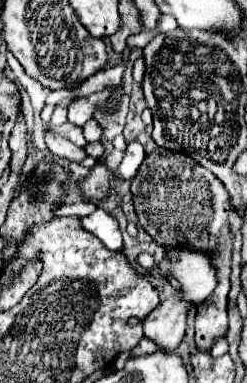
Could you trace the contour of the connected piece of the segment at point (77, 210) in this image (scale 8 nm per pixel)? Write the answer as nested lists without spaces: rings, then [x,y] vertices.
[[[73,203],[73,204],[66,204],[66,208],[64,211],[60,211],[60,209],[54,209],[54,215],[56,217],[67,217],[67,216],[78,216],[84,217],[84,215],[90,215],[92,211],[96,209],[96,205],[94,203]]]

